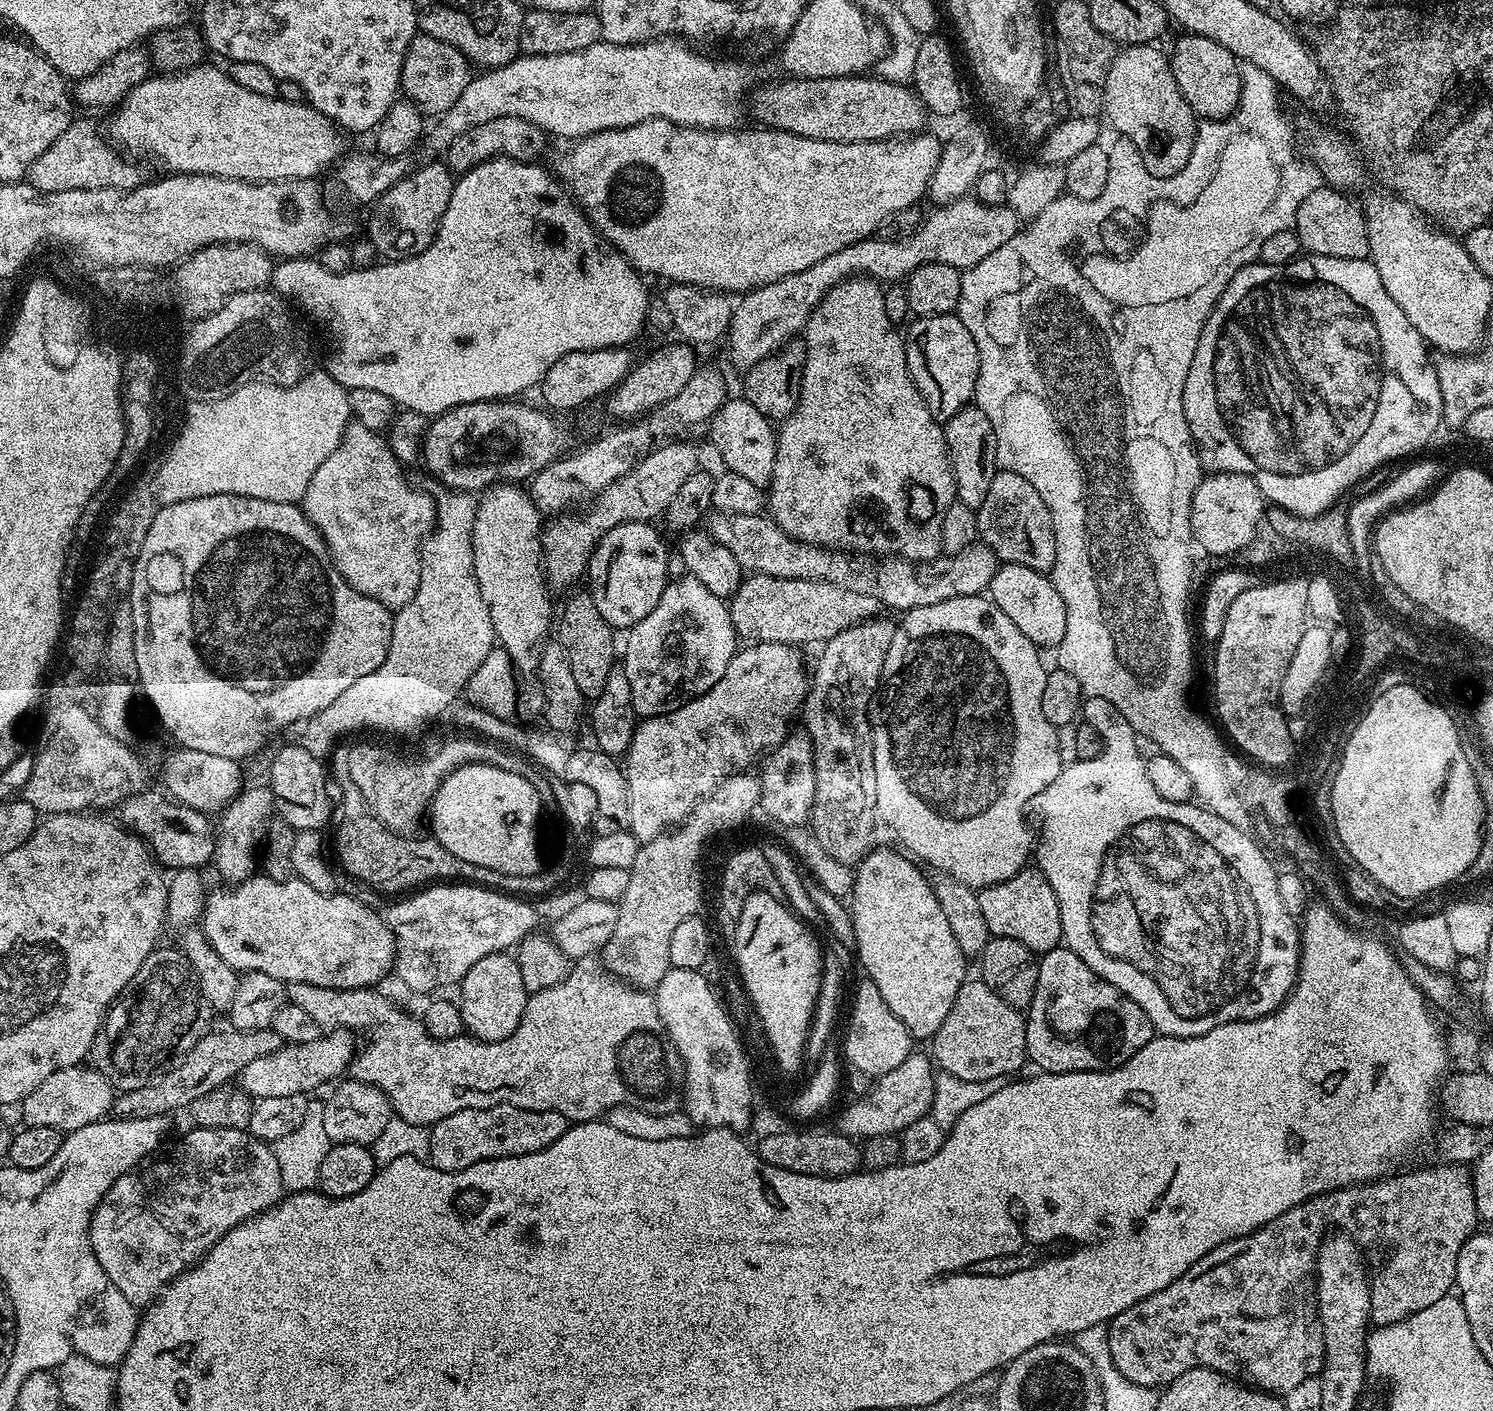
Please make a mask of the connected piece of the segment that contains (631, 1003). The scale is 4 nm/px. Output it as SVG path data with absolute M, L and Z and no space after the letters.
M595 955L584 956L581 960L575 961L569 967L568 977L562 982L558 982L558 986L550 986L550 990L531 993L514 1034L510 1034L501 1040L478 1040L475 1036L467 1034L458 1038L450 1038L449 1040L435 1040L424 1029L423 1019L416 1017L415 1020L414 1017L407 1016L404 1012L399 1012L382 993L376 991L380 990L373 990L372 988L319 988L309 984L288 984L286 1000L287 1003L298 1006L298 1010L306 1010L306 1014L310 1014L310 1018L314 1018L314 1022L321 1030L335 1030L338 1028L357 1030L356 1028L368 1027L372 1031L372 1037L369 1038L368 1045L365 1048L363 1045L355 1053L350 1065L351 1075L355 1079L361 1080L364 1084L373 1084L378 1090L382 1090L382 1094L389 1102L391 1111L411 1124L431 1126L458 1110L489 1108L499 1104L509 1104L526 1110L554 1110L558 1114L565 1116L569 1122L594 1120L603 1117L608 1109L617 1108L623 1104L627 1108L641 1108L643 1112L652 1112L655 1116L667 1116L677 1111L675 1108L678 1108L678 1096L676 1100L675 1094L668 1092L668 1074L664 1064L666 1033L662 1018L658 1014L655 995L651 991L637 990L632 985L624 983L623 980L615 979Z

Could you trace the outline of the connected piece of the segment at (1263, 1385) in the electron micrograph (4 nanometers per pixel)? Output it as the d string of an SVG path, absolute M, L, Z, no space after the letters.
M1296 1204L1290 1210L1286 1210L1278 1218L1274 1218L1269 1224L1263 1224L1261 1228L1251 1232L1249 1236L1240 1236L1236 1240L1228 1240L1224 1244L1219 1244L1214 1250L1204 1253L1204 1257L1186 1274L1182 1274L1170 1286L1150 1294L1145 1300L1138 1300L1134 1306L1122 1310L1107 1325L1110 1358L1112 1364L1132 1383L1138 1386L1159 1389L1167 1386L1182 1374L1186 1374L1195 1368L1209 1368L1215 1372L1223 1372L1229 1378L1235 1378L1240 1382L1247 1382L1257 1389L1269 1394L1284 1394L1280 1392L1292 1392L1295 1388L1300 1388L1308 1379L1319 1377L1320 1370L1324 1364L1324 1344L1323 1334L1318 1322L1312 1318L1312 1308L1308 1304L1296 1304L1296 1284L1308 1276L1308 1268L1312 1268L1312 1248L1316 1248L1316 1216L1312 1216L1312 1208L1306 1208L1303 1204Z

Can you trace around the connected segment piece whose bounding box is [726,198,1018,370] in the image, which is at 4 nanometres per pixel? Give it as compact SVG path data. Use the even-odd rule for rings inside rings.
M976 198L958 199L951 204L937 207L934 211L937 212L930 213L928 221L913 236L908 236L905 240L876 240L880 238L860 240L849 248L843 248L830 254L830 258L826 258L798 274L790 274L773 284L763 284L760 288L753 288L741 299L744 300L741 304L735 305L732 322L726 333L726 341L728 340L728 348L732 351L733 362L740 367L740 370L750 369L762 358L773 356L789 340L799 337L803 333L804 327L808 325L809 318L812 317L812 311L820 304L820 299L835 284L840 283L845 278L853 277L855 274L863 274L877 282L900 282L909 276L915 268L920 268L924 264L945 264L967 270L974 267L978 262L982 262L982 258L986 258L994 250L998 250L998 246L1010 242L1010 238L1014 238L1018 231L1018 217L1011 207L992 207L981 203Z

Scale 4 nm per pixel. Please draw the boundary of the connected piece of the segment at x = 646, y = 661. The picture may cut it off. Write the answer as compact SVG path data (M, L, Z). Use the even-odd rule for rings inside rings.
M681 575L681 580L673 579L665 584L664 593L658 598L654 610L642 618L627 633L628 641L623 641L624 665L622 671L630 682L632 707L640 718L662 716L665 712L673 712L675 708L688 703L708 692L726 674L726 666L730 666L733 656L738 651L736 628L732 625L732 613L725 601L718 599L702 582L692 576Z

